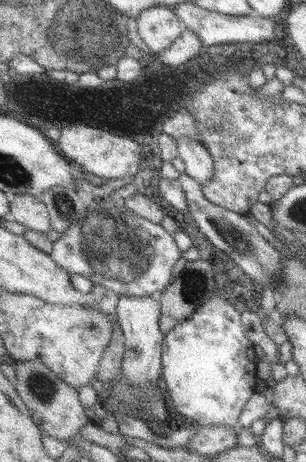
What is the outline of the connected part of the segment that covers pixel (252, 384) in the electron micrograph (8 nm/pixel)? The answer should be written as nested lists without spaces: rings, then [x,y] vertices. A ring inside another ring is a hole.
[[[213,295],[188,320],[179,324],[175,330],[166,334],[163,342],[162,384],[169,398],[168,405],[175,412],[187,417],[198,426],[226,426],[239,429],[239,416],[255,393],[257,386],[257,359],[254,343],[243,332],[241,312],[229,302],[228,298]]]

